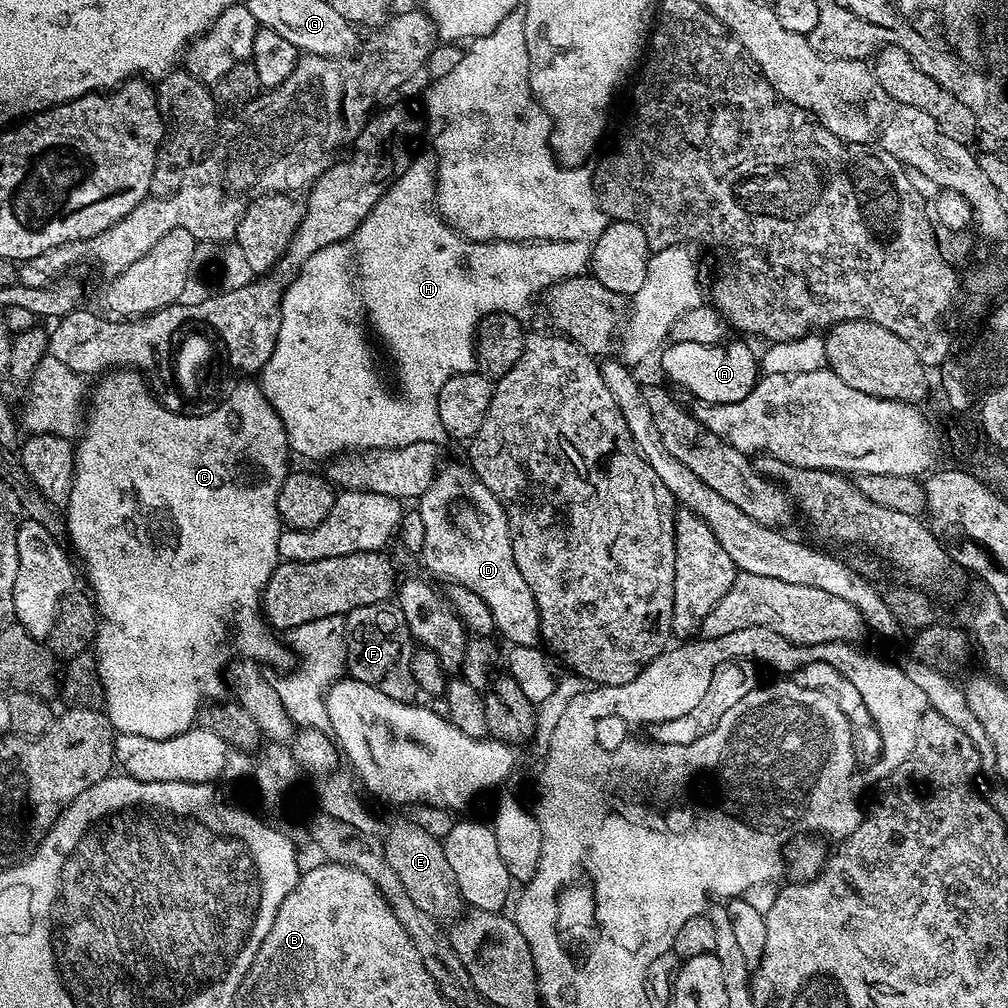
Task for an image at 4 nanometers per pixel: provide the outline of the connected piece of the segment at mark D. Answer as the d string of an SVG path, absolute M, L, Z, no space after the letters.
M463 463L447 464L437 471L436 481L418 500L418 511L426 526L422 559L428 563L433 577L445 576L445 581L474 590L490 606L496 629L509 640L509 645L537 647L542 640L540 611L530 586L526 586L526 578L522 578L514 562L504 508L472 473L471 467Z

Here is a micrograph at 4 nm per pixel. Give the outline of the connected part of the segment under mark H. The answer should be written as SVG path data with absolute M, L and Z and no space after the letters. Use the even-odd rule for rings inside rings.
M517 10L510 13L506 18L502 18L502 22L498 22L498 26L494 30L490 30L490 34L475 37L475 39L473 39L471 43L469 43L467 47L464 48L464 57L462 58L462 62L458 62L458 67L456 67L451 74L446 74L446 78L442 78L441 80L432 80L427 87L427 91L424 92L422 96L422 110L433 110L433 112L431 112L431 114L426 118L426 132L427 135L432 135L432 144L434 147L436 147L436 149L434 149L434 155L436 157L435 207L436 210L440 213L441 219L443 219L445 223L453 229L453 231L464 238L463 241L458 244L458 248L450 248L450 244L428 244L428 234L426 234L426 232L424 232L424 234L418 234L418 232L416 232L416 234L414 234L414 232L408 232L408 250L404 250L404 228L402 228L402 224L398 224L398 220L400 220L400 202L398 202L398 182L396 182L391 185L391 187L386 193L384 193L384 196L381 197L378 203L373 206L368 214L366 214L364 221L361 222L361 224L356 229L354 229L351 236L349 236L347 240L338 241L336 244L332 245L326 245L325 248L322 248L316 253L310 255L310 258L307 259L306 264L302 266L301 272L296 276L296 280L293 281L291 285L289 285L287 290L285 290L284 300L281 303L281 329L278 331L277 345L274 346L273 356L270 358L268 364L265 365L262 371L262 375L259 377L258 383L260 387L263 388L264 396L270 402L270 406L274 406L274 410L282 418L284 429L288 435L288 443L290 445L291 451L295 453L295 455L297 452L298 455L305 456L305 458L308 460L321 460L321 462L324 462L339 453L349 450L371 450L377 447L377 444L379 444L379 447L381 448L405 448L406 446L410 446L412 443L421 444L422 442L440 444L441 441L445 439L446 433L444 427L442 426L442 418L438 418L438 394L442 390L442 386L446 386L446 382L450 382L450 378L461 376L463 372L470 372L476 368L474 341L476 339L476 328L480 324L482 317L489 316L492 312L505 312L511 316L520 316L521 313L523 313L523 308L531 302L532 295L534 295L536 291L539 293L541 289L545 287L545 285L551 286L560 280L565 280L571 276L581 275L581 273L583 273L585 269L589 267L589 260L591 258L592 251L595 248L595 243L598 242L599 235L602 234L605 228L606 217L603 210L598 206L596 195L592 189L592 172L584 166L572 166L567 168L561 166L558 163L550 147L550 141L552 138L552 117L546 114L546 110L542 107L542 105L539 104L538 101L536 101L536 97L532 95L531 88L528 87L529 70L530 54L526 50L524 13L523 11ZM488 228L492 228L492 236L512 236L513 242L516 242L516 236L540 236L540 246L532 246L532 244L528 244L526 248L522 248L522 246L502 246L502 244L498 244L498 246L491 246L488 243ZM466 240L475 240L475 243L472 246L466 246ZM364 308L366 311L368 311L369 322L372 323L374 327L376 327L377 334L380 335L386 343L388 343L388 348L390 351L392 351L393 358L396 359L396 372L398 375L400 375L400 388L402 391L404 391L404 396L391 396L391 394L388 393L387 386L384 385L383 378L380 377L379 370L376 369L376 360L374 357L372 357L371 346L368 345L368 332L366 329L364 329ZM376 416L378 419L380 419L380 440L376 440Z

